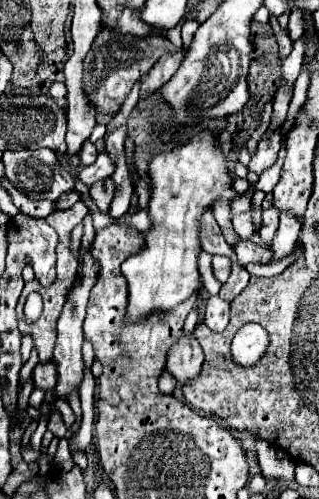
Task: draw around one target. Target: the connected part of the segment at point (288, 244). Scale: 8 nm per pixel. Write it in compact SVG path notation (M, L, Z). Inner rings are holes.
M281 213L279 217L281 217L279 219L279 229L277 229L271 245L267 247L273 253L269 263L279 261L279 259L283 259L283 257L287 257L295 251L295 245L299 241L299 231L303 227L303 219L293 217L291 213Z

